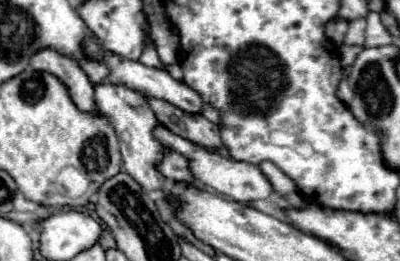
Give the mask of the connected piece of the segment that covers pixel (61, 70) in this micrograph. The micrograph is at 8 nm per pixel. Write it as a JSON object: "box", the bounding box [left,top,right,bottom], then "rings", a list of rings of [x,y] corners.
{"box":[30,48,98,112],"rings":[[[42,48],[42,52],[36,52],[30,58],[30,66],[34,70],[42,70],[42,72],[50,72],[50,74],[58,76],[70,90],[70,96],[80,110],[98,112],[98,108],[94,104],[94,88],[88,80],[88,76],[82,72],[76,58],[62,56],[54,48]]]}

